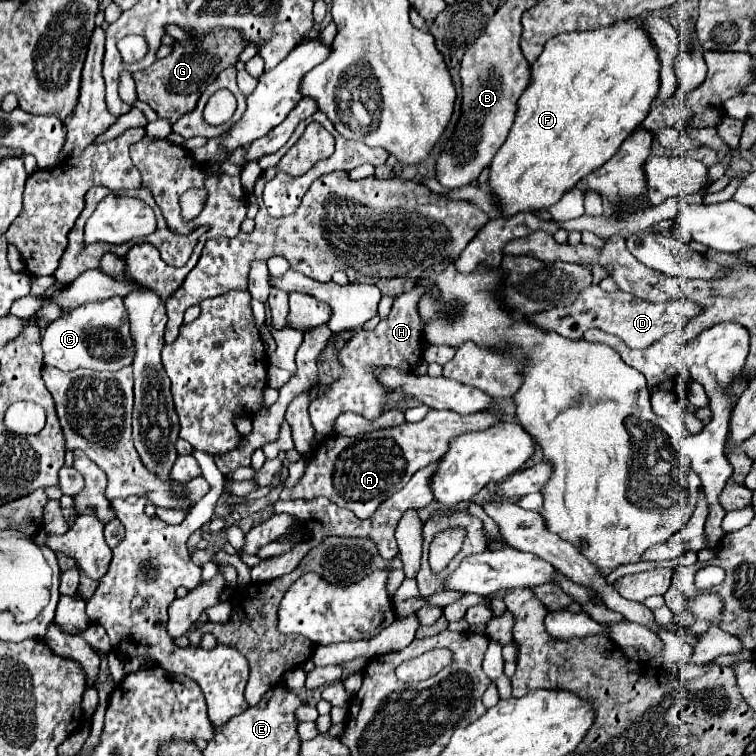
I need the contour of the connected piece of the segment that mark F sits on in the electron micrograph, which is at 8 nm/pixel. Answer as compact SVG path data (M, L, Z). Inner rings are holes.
M617 21L609 27L597 29L597 31L579 31L579 33L561 33L553 39L549 39L543 47L543 53L539 55L539 59L533 63L533 81L527 87L527 91L521 95L519 99L519 109L517 109L517 117L515 123L507 135L507 141L499 147L497 155L493 157L491 165L489 165L489 187L493 191L493 199L499 205L499 215L501 217L511 217L517 213L525 213L525 211L545 211L551 205L555 205L569 189L573 189L577 185L577 181L581 181L583 177L587 177L589 173L593 173L595 169L599 169L605 161L609 161L619 145L635 131L635 127L639 127L643 123L643 119L647 117L653 99L657 97L659 91L659 61L657 61L657 51L651 45L651 41L647 39L647 33L633 21Z

